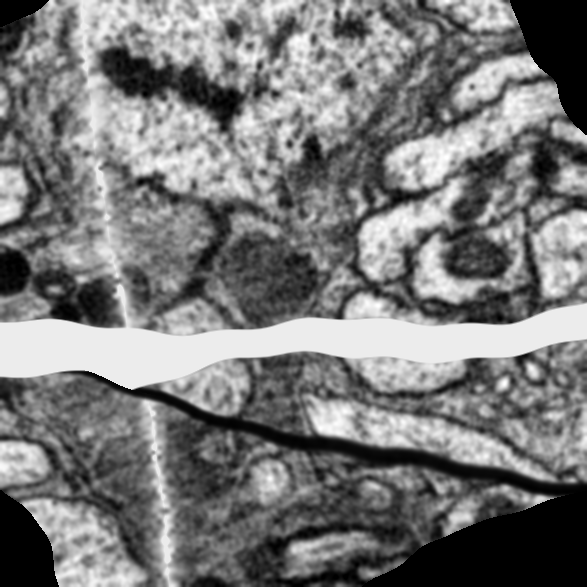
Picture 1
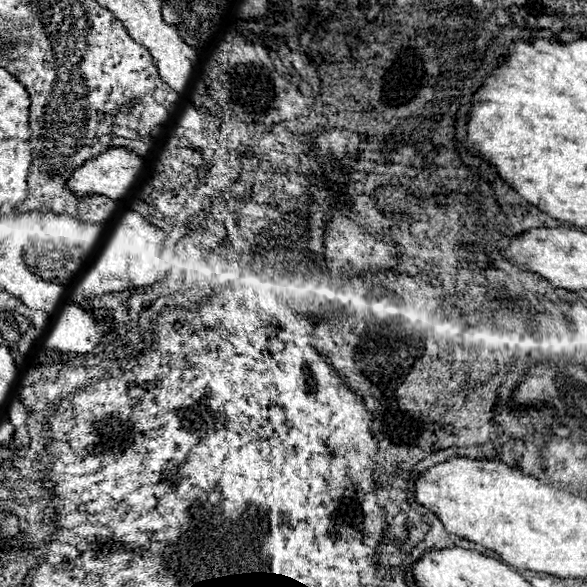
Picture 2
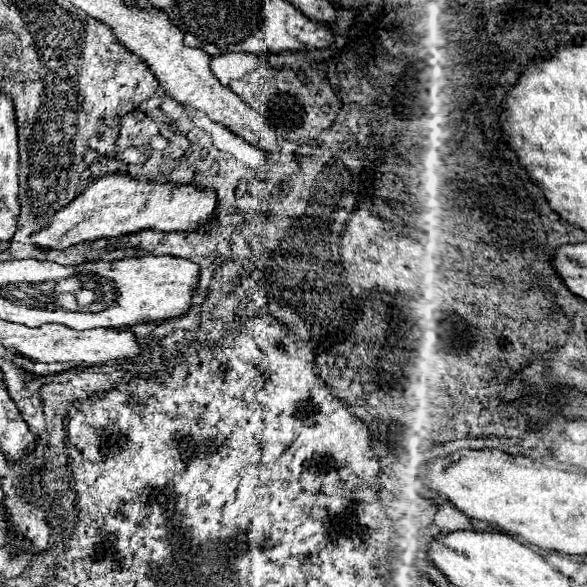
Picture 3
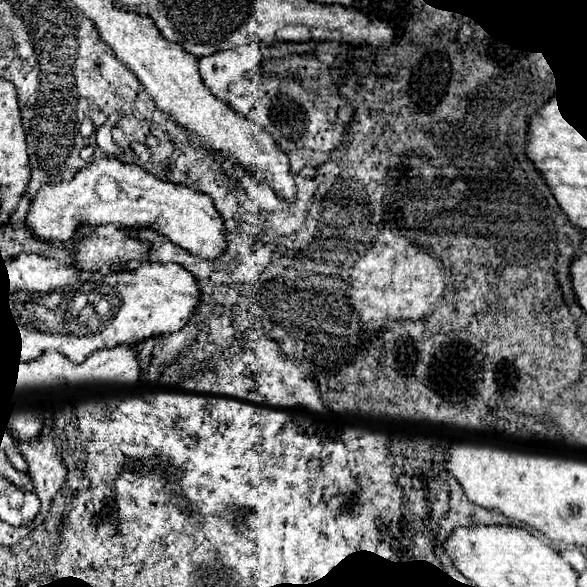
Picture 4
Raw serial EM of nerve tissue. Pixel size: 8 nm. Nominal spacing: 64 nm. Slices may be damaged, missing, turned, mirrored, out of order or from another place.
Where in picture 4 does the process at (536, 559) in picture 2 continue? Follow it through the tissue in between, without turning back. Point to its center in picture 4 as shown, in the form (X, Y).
(568, 497)

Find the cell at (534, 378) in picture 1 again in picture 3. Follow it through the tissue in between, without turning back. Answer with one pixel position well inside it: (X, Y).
(107, 210)

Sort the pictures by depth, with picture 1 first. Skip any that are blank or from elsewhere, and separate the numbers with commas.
1, 4, 3, 2

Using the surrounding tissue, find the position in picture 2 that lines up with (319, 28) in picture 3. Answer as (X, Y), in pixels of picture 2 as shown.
(291, 2)

